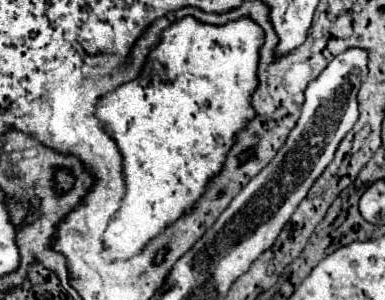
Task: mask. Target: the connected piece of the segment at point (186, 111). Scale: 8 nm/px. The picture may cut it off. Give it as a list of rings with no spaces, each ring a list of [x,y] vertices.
[[[186,16],[162,32],[162,40],[158,48],[150,52],[150,60],[140,78],[122,84],[98,104],[98,118],[110,130],[122,152],[126,184],[122,208],[104,232],[106,256],[118,260],[138,254],[148,240],[188,212],[202,196],[208,180],[220,172],[224,158],[234,144],[234,134],[254,116],[250,94],[258,86],[256,66],[262,40],[262,28],[246,18],[226,26],[208,26]]]

